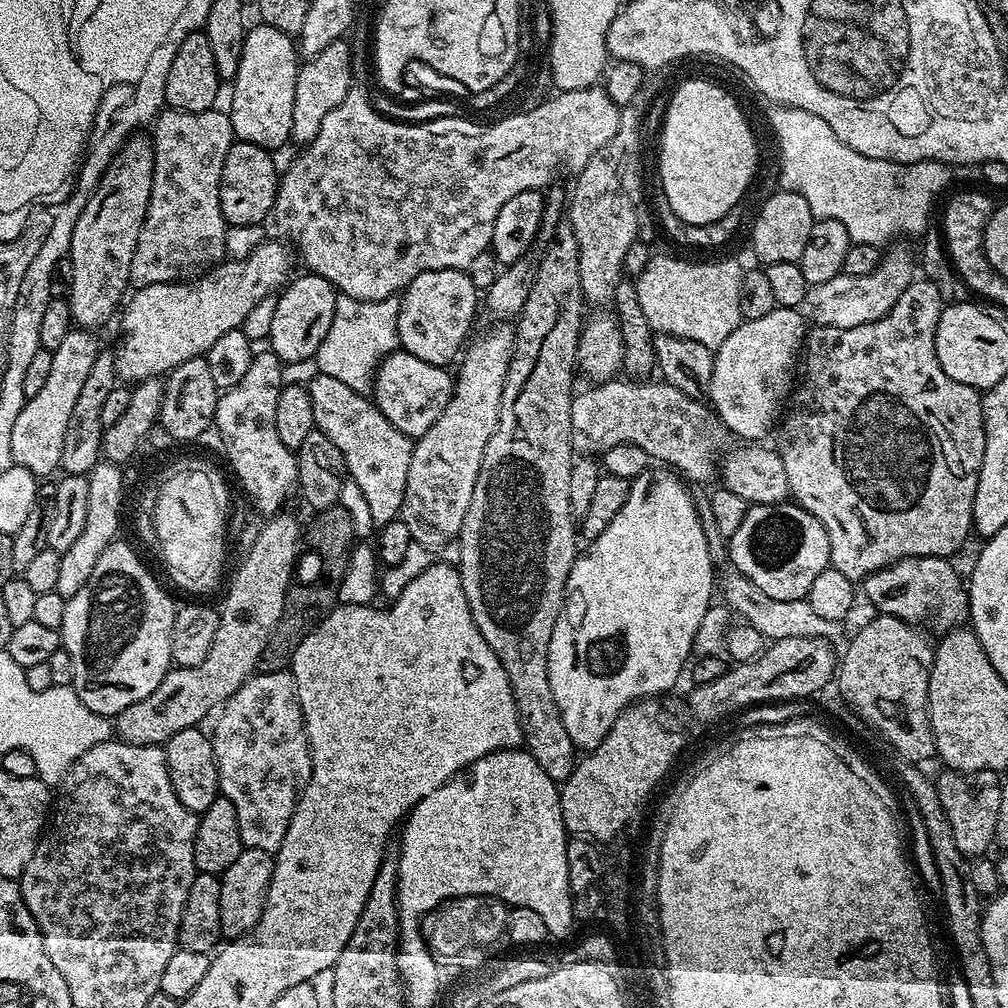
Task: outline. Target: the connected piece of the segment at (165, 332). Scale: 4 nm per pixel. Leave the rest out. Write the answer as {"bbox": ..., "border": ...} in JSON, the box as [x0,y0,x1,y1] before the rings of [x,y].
{"bbox":[114,239,294,382],"border":[[[265,239],[248,257],[225,259],[195,280],[178,284],[155,284],[135,289],[127,297],[122,315],[119,317],[120,345],[114,348],[117,377],[121,381],[132,380],[131,382],[163,377],[182,362],[207,354],[210,346],[214,346],[214,342],[218,342],[222,334],[230,334],[230,330],[240,328],[244,319],[263,299],[279,293],[289,283],[288,271],[292,268],[292,260],[294,264],[294,256],[287,243],[276,240]]]}

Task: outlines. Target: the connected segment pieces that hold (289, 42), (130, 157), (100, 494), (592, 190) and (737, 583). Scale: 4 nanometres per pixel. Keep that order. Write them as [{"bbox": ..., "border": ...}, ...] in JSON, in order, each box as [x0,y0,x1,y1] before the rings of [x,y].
[{"bbox":[226,22,300,150],"border":[[[263,22],[249,27],[244,34],[238,74],[230,82],[232,105],[226,108],[232,134],[254,146],[277,150],[292,138],[294,126],[294,82],[300,73],[298,44],[293,37]]]},{"bbox":[66,135,154,330],"border":[[[140,135],[129,136],[128,141],[121,146],[102,174],[98,186],[90,194],[82,214],[78,214],[78,222],[74,222],[74,234],[67,254],[67,259],[72,262],[72,281],[66,299],[72,311],[73,325],[84,330],[96,330],[112,315],[115,317],[130,288],[130,262],[134,258],[134,246],[138,246],[138,234],[144,225],[154,182],[154,146],[147,135]]]},{"bbox":[55,462,124,598],"border":[[[107,462],[95,464],[87,478],[90,491],[86,494],[86,526],[82,526],[82,534],[78,534],[74,542],[70,542],[70,550],[60,553],[58,562],[58,586],[55,591],[65,598],[78,594],[78,590],[86,586],[90,574],[94,574],[94,566],[98,558],[102,558],[104,551],[117,539],[116,531],[122,523],[119,512],[119,494],[123,489],[124,477],[118,465]]]},{"bbox":[566,106,640,306],"border":[[[636,106],[621,107],[618,134],[588,159],[575,180],[566,204],[566,222],[578,238],[580,289],[589,305],[606,306],[616,299],[624,259],[640,228],[640,112]]]},{"bbox":[718,570,842,642],"border":[[[735,570],[725,571],[725,576],[718,580],[718,592],[722,597],[723,603],[743,623],[754,626],[759,634],[762,634],[765,641],[781,640],[782,638],[822,638],[829,642],[835,641],[835,636],[839,634],[842,628],[841,621],[831,620],[830,618],[821,618],[816,611],[808,605],[807,599],[803,600],[783,600],[782,598],[770,598],[770,594],[765,594],[762,590],[758,590],[758,586],[754,586],[754,582],[750,582],[750,578],[746,578],[741,572]]]}]

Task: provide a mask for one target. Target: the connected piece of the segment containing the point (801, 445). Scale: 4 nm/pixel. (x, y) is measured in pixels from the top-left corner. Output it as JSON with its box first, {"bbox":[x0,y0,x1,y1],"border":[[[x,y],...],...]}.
{"bbox":[774,278,984,582],"border":[[[916,278],[910,286],[906,286],[906,290],[902,290],[902,298],[898,298],[898,302],[894,302],[894,306],[882,318],[849,328],[816,326],[807,333],[804,341],[802,375],[794,399],[775,433],[774,447],[780,453],[782,466],[786,466],[786,482],[791,499],[814,514],[822,526],[826,526],[826,534],[830,538],[831,568],[846,574],[846,578],[854,582],[864,581],[870,574],[882,570],[895,560],[901,560],[903,556],[955,557],[955,552],[967,542],[968,532],[970,536],[973,531],[972,507],[984,453],[984,411],[980,405],[981,393],[962,382],[954,382],[954,378],[950,378],[950,374],[946,374],[938,362],[936,331],[940,311],[944,307],[946,304],[940,297],[936,282]]]}

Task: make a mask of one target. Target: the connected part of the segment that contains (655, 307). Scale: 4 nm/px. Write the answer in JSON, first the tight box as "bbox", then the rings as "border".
{"bbox":[634,256,745,350],"border":[[[656,256],[641,270],[640,277],[635,277],[634,283],[642,314],[646,314],[646,322],[653,333],[702,342],[702,346],[715,350],[742,323],[738,310],[738,290],[744,274],[745,269],[740,268],[736,260],[708,260],[705,264],[695,264],[692,260],[679,260],[676,256]]]}

